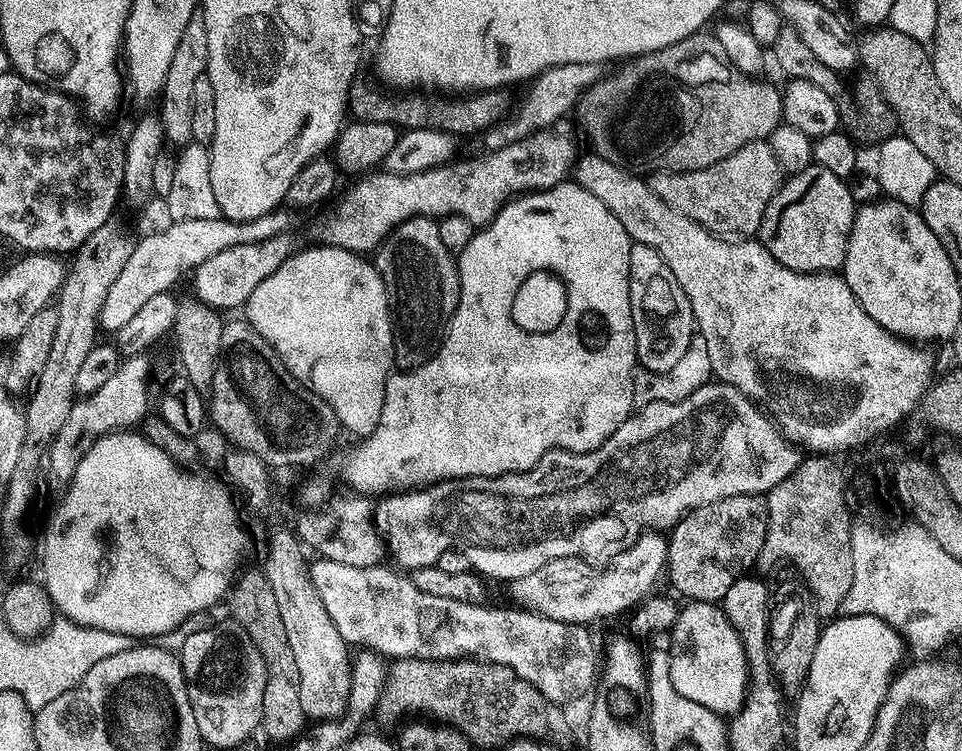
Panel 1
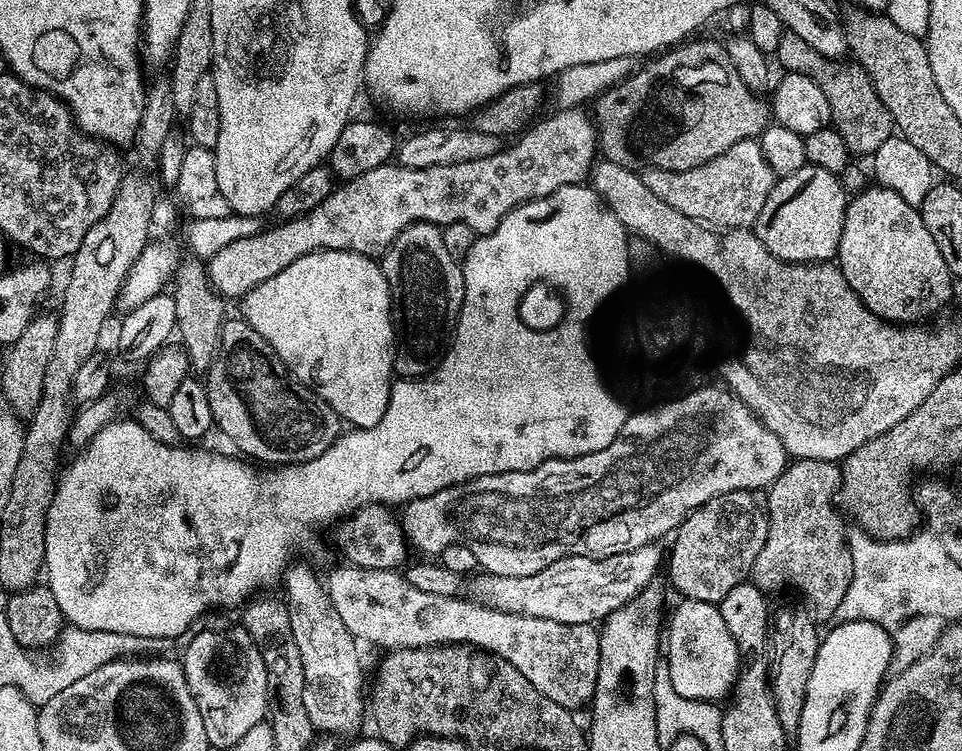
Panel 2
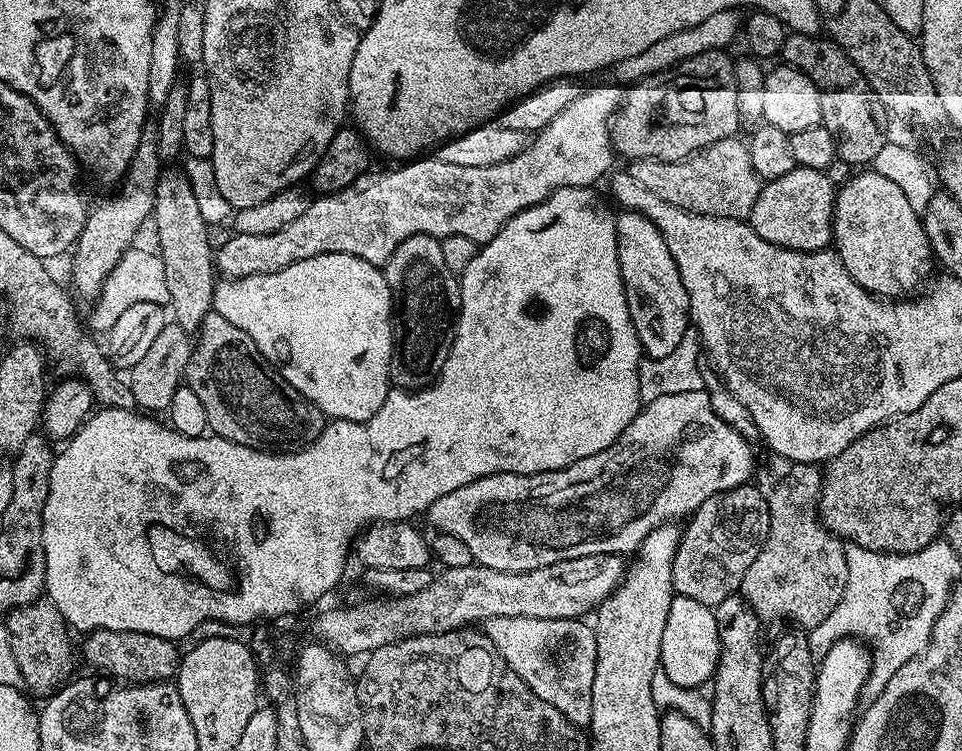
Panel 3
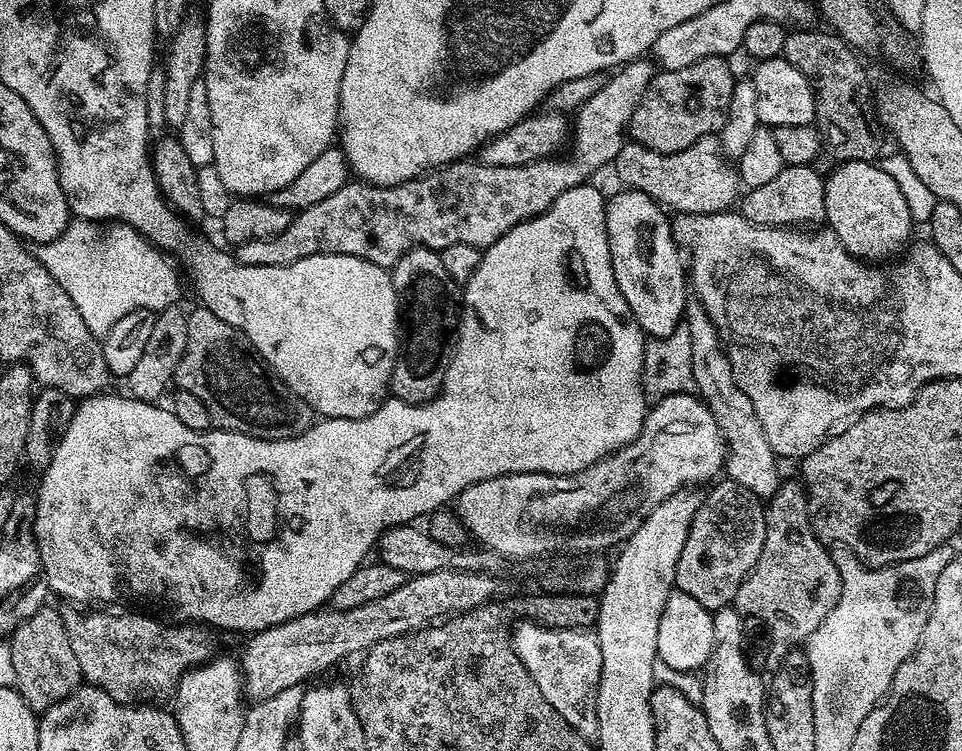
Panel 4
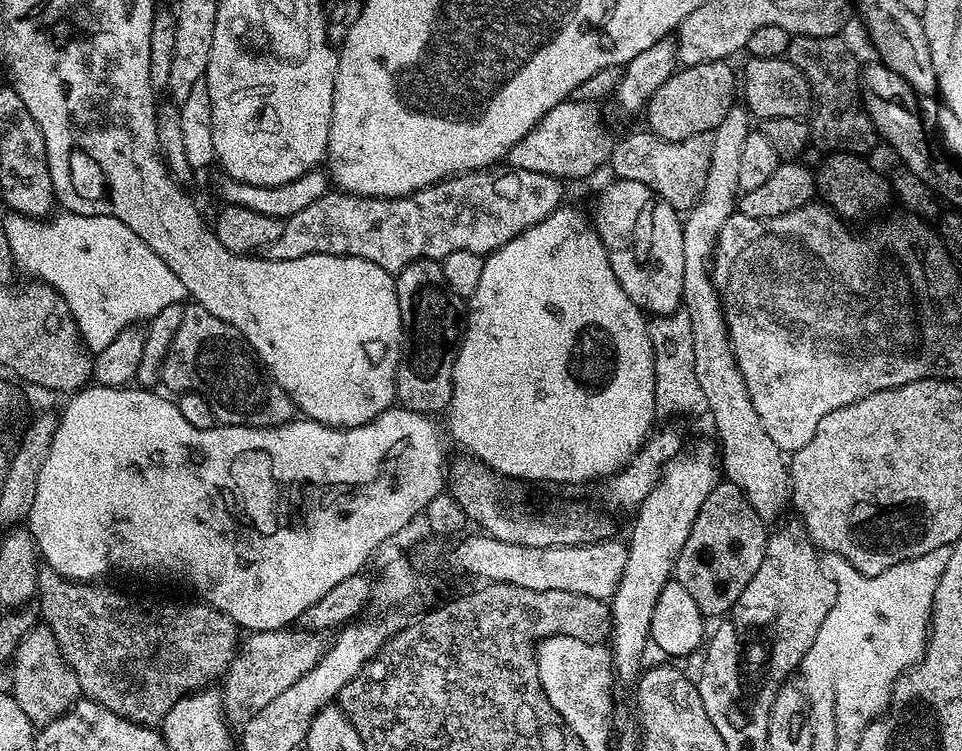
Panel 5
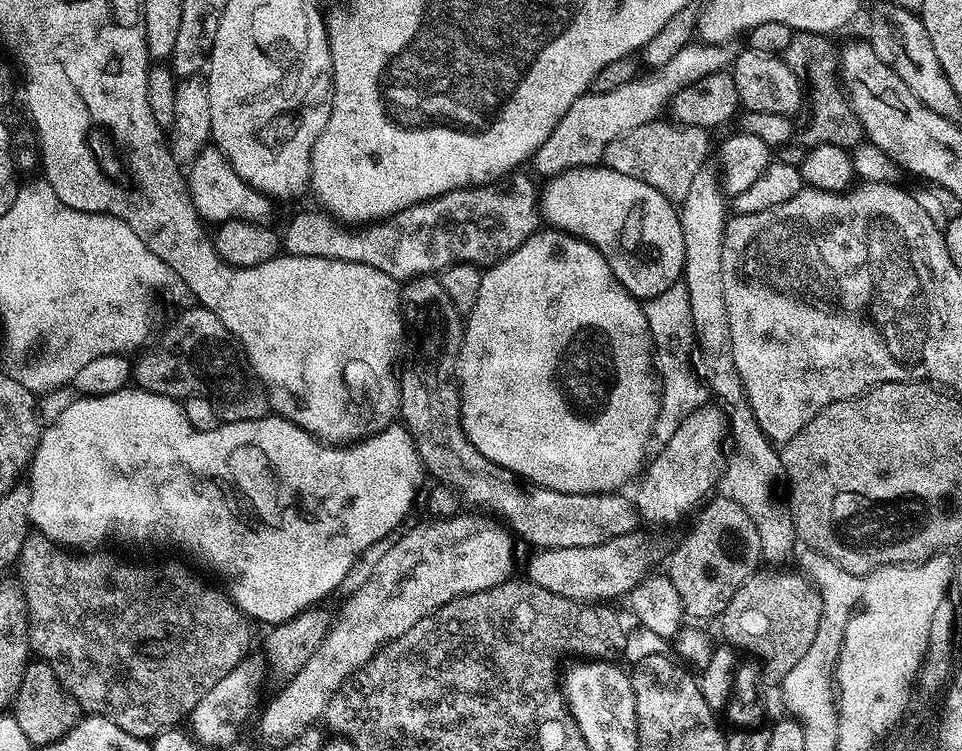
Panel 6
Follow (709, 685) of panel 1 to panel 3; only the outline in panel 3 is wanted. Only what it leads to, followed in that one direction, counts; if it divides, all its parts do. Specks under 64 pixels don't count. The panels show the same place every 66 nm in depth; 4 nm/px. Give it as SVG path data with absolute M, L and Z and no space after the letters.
M673 595L670 602L670 614L666 618L666 630L662 630L662 650L660 651L660 668L670 678L670 682L674 682L683 688L699 689L701 686L707 685L713 679L717 666L719 666L720 658L720 640L718 636L718 627L715 622L715 614L713 609L707 608L702 602L694 602L694 598L686 598L685 596Z

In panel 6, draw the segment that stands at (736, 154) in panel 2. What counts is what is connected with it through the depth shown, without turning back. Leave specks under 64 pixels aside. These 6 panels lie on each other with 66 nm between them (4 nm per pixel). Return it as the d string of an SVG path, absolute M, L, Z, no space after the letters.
M657 118L610 142L610 146L606 146L604 151L602 164L611 172L626 174L630 178L638 178L638 182L646 182L646 186L654 186L654 190L658 190L658 194L662 194L667 200L682 202L686 194L690 194L690 182L694 182L694 174L698 174L698 170L709 163L710 132L706 128L681 126L665 120Z

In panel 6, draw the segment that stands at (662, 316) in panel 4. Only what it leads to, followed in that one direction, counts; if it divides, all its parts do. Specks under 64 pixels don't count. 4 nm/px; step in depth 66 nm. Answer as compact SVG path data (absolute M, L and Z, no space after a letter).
M593 166L591 168L572 168L569 172L563 172L557 176L551 177L547 181L548 184L543 185L541 207L542 216L545 221L548 220L553 229L571 233L572 236L579 236L580 239L588 241L599 250L602 258L606 258L606 262L610 266L610 270L614 270L614 278L618 278L618 282L622 282L622 286L629 294L636 297L637 300L643 302L652 300L655 296L660 296L666 290L670 290L670 286L674 286L684 275L684 243L682 242L682 226L680 225L680 214L677 205L673 201L667 200L662 194L658 194L658 190L654 190L654 186L646 186L646 182L638 182L638 178L630 178L626 174L618 174L611 172L603 166Z

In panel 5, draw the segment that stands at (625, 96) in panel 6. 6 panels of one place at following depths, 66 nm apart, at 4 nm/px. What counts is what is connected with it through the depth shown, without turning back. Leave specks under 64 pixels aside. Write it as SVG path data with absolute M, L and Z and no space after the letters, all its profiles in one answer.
M571 98L554 106L554 110L547 112L526 138L514 142L506 157L507 163L513 168L550 174L561 182L580 180L598 171L603 164L605 167L612 154L613 141L604 137L600 129L600 112L596 108L599 107L595 103Z

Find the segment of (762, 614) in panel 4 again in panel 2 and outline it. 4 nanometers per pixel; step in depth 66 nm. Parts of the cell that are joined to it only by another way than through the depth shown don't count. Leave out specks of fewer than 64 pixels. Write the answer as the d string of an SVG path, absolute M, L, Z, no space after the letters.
M793 459L791 463L789 463L788 467L785 468L784 473L779 476L778 479L776 479L775 482L767 489L766 495L768 497L768 533L766 534L766 546L762 546L762 550L758 554L758 558L754 558L754 566L752 567L752 571L750 573L750 580L751 583L755 584L757 587L761 589L761 591L765 594L772 594L772 592L780 592L783 590L784 587L789 584L790 587L792 588L797 588L798 591L801 592L802 595L804 595L804 600L803 603L807 605L807 607L810 609L810 612L813 617L817 621L822 622L822 620L832 620L833 617L835 617L836 611L838 610L838 606L842 602L842 598L846 598L846 590L850 590L850 582L852 581L852 555L850 554L850 550L848 549L848 533L846 531L846 524L843 524L842 521L840 521L840 512L841 509L838 507L836 509L836 504L834 501L832 501L832 495L835 497L837 493L840 491L840 470L841 470L841 465L839 463L830 461L830 460L798 460L798 459Z

